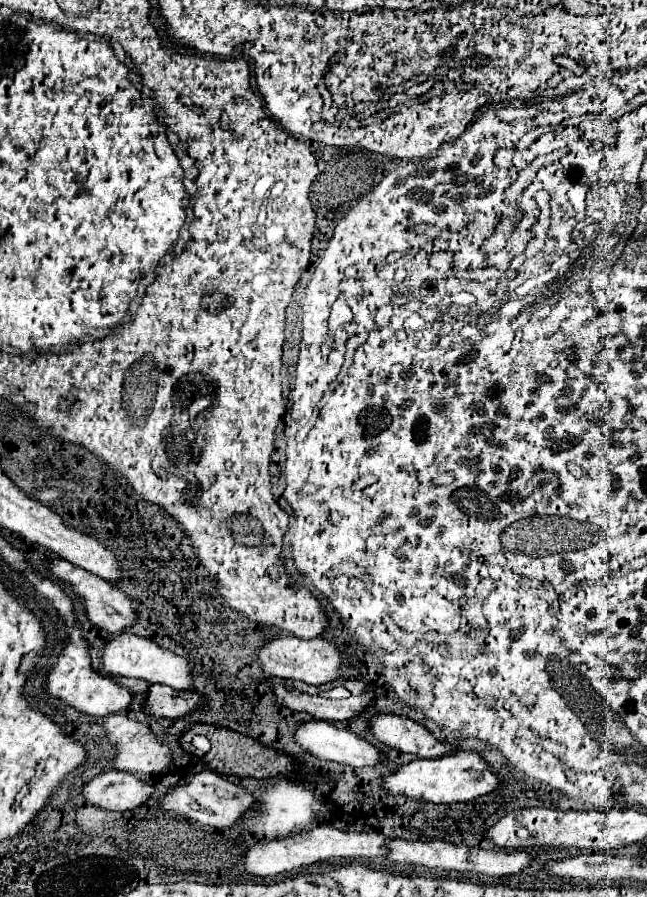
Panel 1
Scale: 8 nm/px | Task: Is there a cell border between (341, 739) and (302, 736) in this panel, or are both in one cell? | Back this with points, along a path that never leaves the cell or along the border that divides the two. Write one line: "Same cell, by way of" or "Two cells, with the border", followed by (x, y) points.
Same cell, by way of (322, 737)

